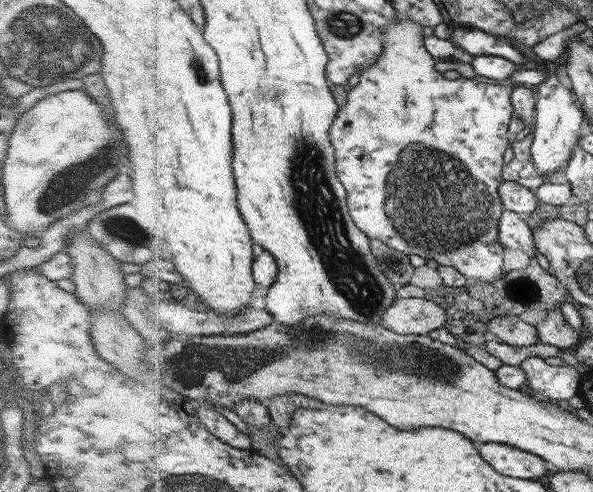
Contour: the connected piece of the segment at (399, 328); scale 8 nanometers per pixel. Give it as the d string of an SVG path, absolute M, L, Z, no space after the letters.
M400 298L388 310L383 324L398 334L428 334L445 326L447 321L444 308L423 299Z

